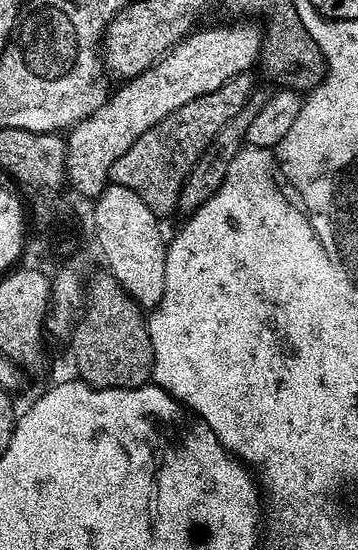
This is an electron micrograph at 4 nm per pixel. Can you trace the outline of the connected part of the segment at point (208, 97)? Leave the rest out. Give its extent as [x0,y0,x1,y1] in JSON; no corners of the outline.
[110,73,257,216]

